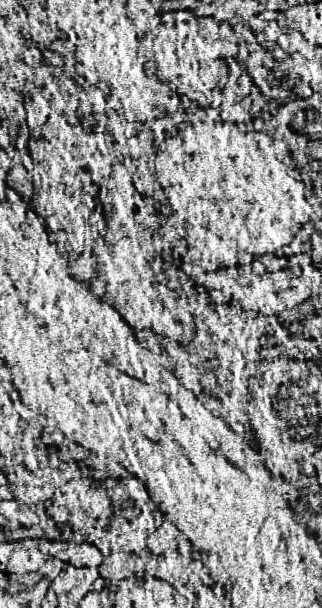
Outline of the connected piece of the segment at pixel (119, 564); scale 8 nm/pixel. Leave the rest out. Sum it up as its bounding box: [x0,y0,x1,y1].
[98,553,144,583]

